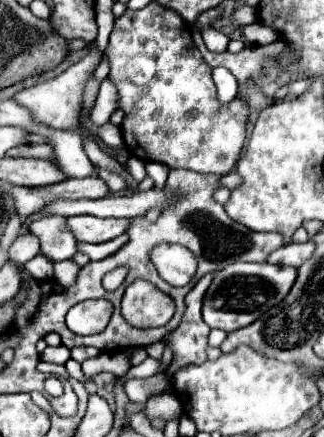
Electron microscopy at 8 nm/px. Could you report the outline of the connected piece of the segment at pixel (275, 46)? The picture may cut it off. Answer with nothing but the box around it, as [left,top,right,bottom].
[191,29,285,85]

